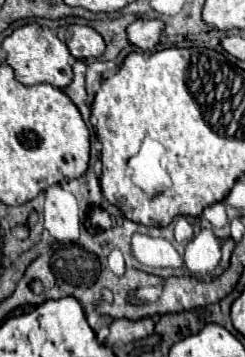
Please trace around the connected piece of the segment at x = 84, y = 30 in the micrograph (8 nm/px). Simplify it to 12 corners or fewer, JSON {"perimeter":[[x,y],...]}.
{"perimeter":[[66,25],[58,39],[76,59],[100,59],[102,35],[88,25]]}

